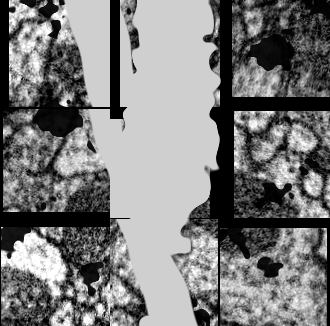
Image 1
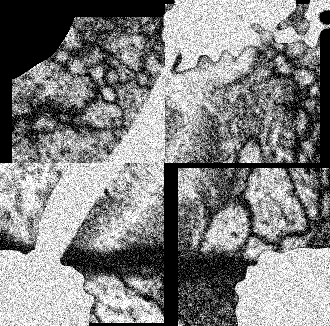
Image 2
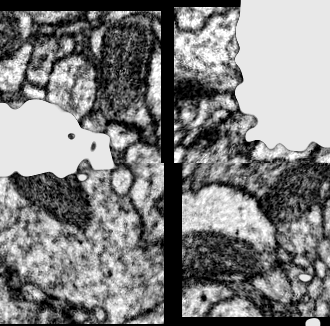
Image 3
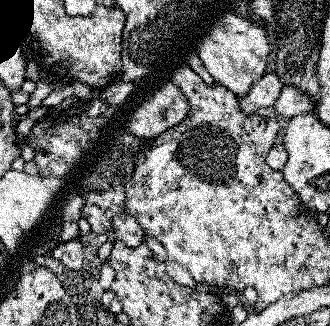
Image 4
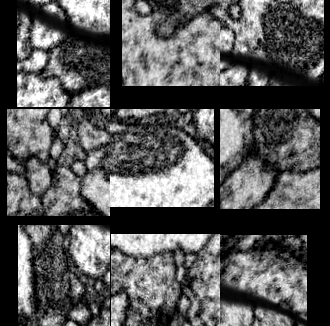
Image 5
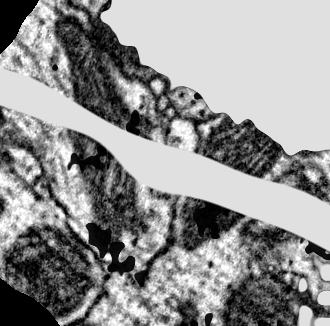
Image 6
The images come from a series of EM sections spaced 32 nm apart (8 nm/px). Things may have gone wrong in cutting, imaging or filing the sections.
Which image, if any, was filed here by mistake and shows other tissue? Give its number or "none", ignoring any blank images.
6

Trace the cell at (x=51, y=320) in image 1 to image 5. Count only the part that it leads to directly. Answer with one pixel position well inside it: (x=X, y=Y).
(x=90, y=136)

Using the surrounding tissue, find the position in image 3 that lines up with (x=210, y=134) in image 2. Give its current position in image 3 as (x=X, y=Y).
(x=281, y=180)

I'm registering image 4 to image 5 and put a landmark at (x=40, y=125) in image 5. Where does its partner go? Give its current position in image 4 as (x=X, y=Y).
(x=121, y=269)

